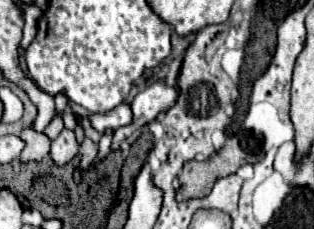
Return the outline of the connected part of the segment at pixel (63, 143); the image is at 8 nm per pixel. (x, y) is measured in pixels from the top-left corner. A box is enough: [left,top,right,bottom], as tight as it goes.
[50,130,80,166]

